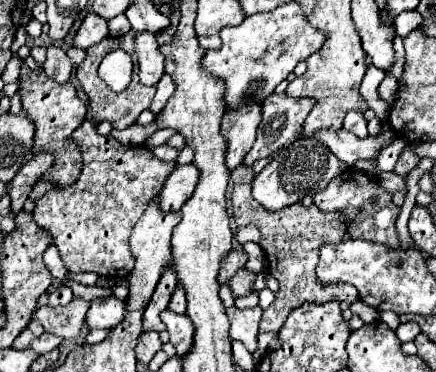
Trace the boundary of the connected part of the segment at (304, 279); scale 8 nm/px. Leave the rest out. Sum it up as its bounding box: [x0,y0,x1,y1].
[232,184,358,332]

